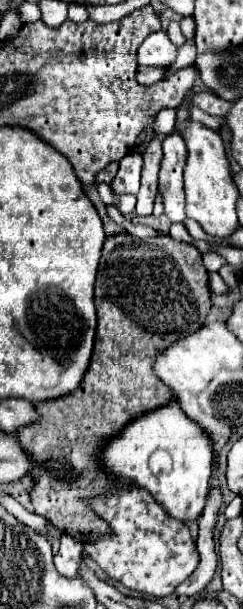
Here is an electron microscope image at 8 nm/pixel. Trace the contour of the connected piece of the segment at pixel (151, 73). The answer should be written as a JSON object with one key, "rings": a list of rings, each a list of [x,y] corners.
{"rings":[[[140,66],[138,68],[138,74],[136,74],[136,80],[140,84],[149,86],[153,83],[161,80],[164,76],[164,70],[158,70],[158,68],[146,68],[146,66]]]}

